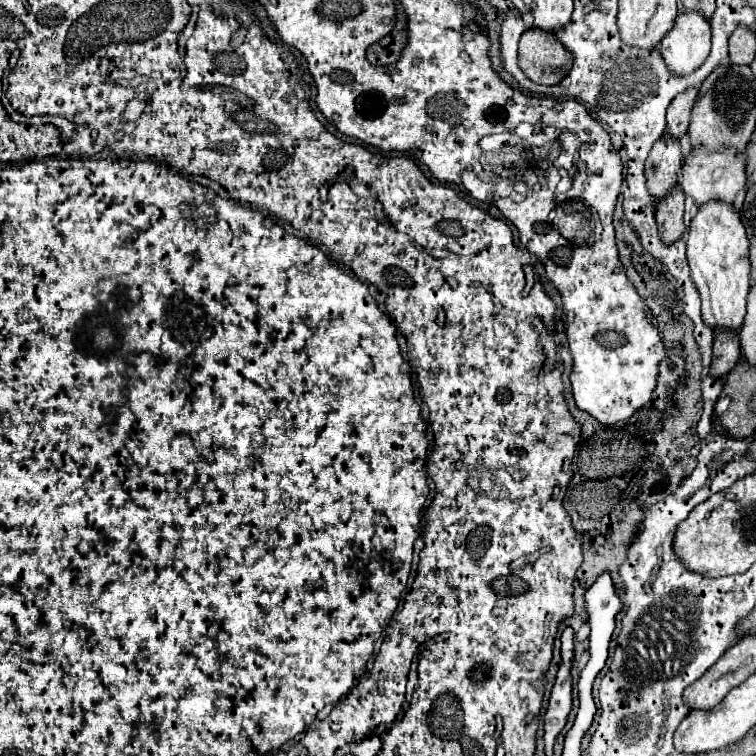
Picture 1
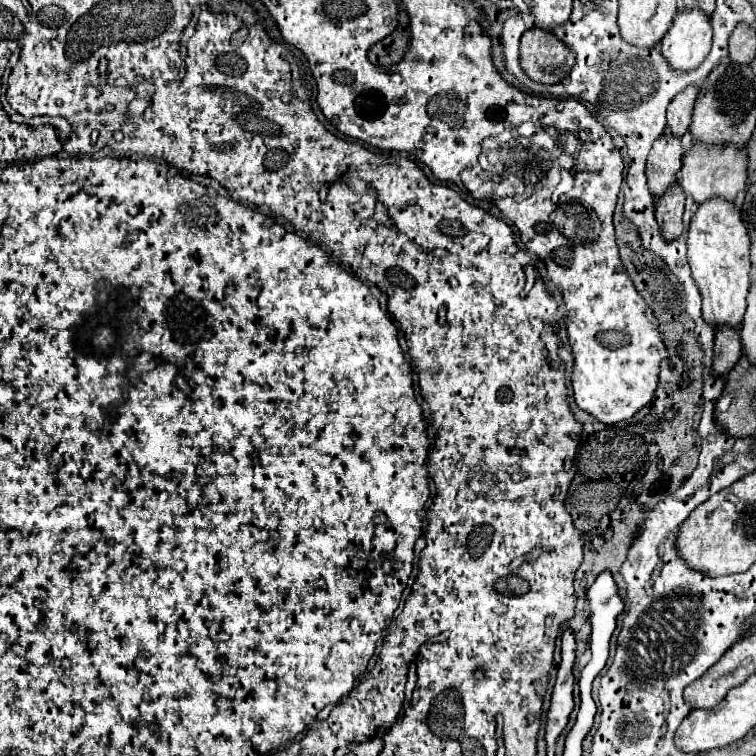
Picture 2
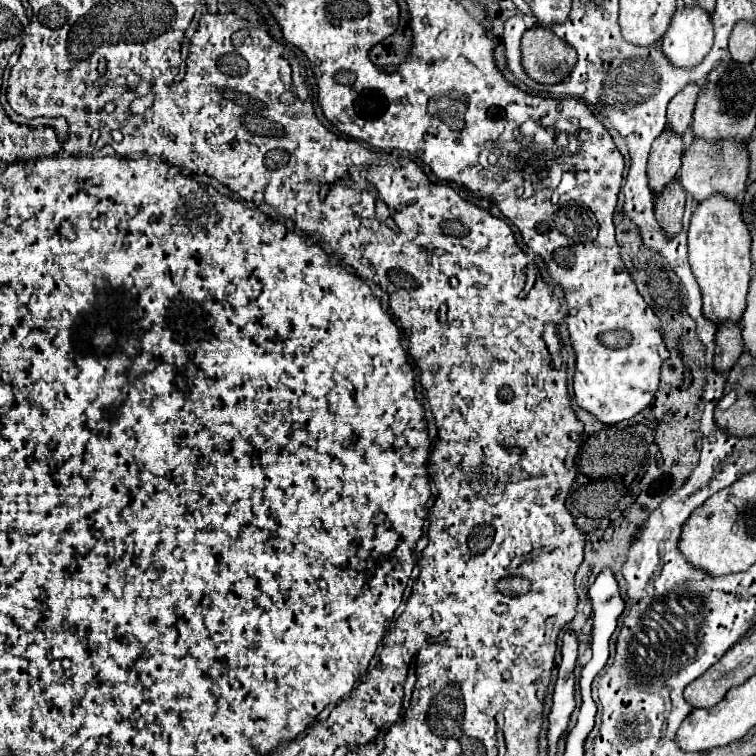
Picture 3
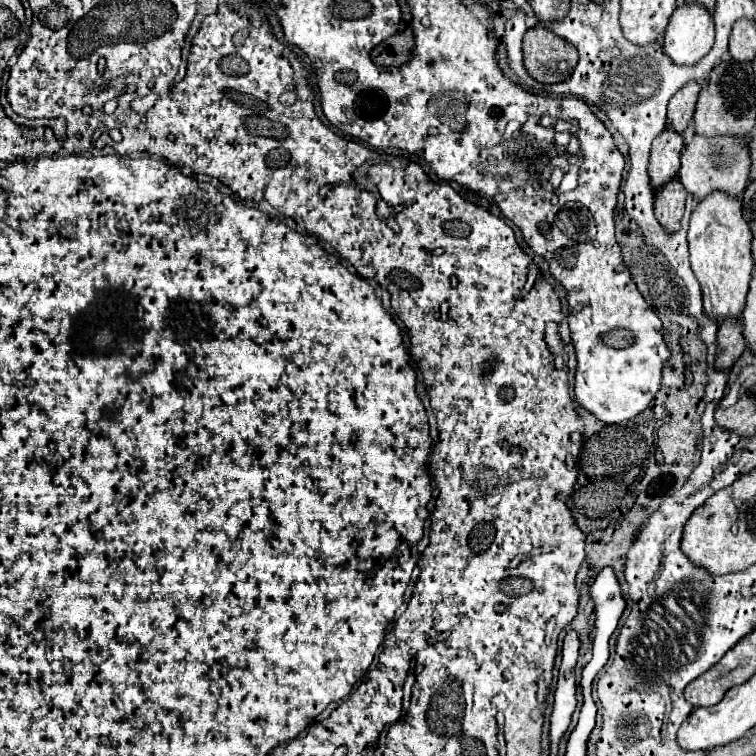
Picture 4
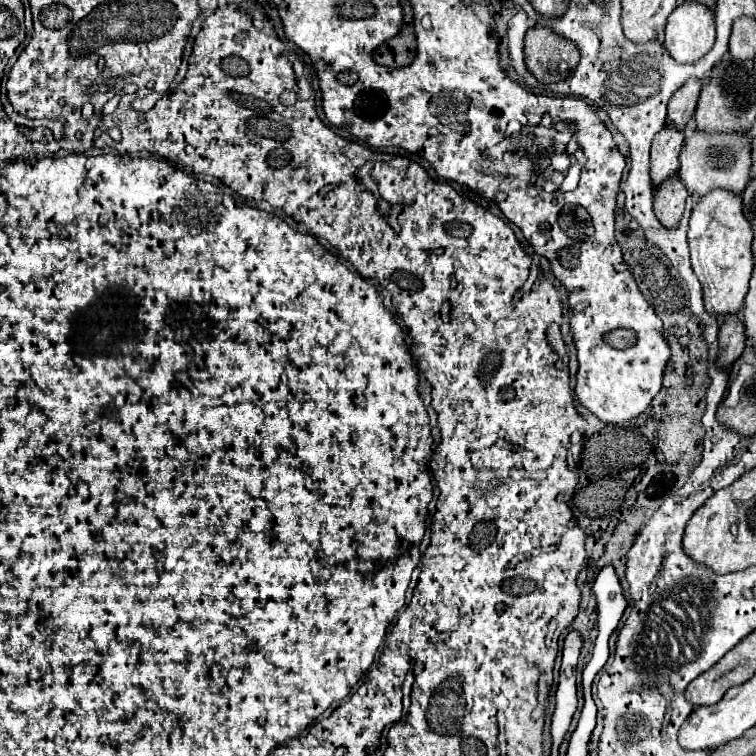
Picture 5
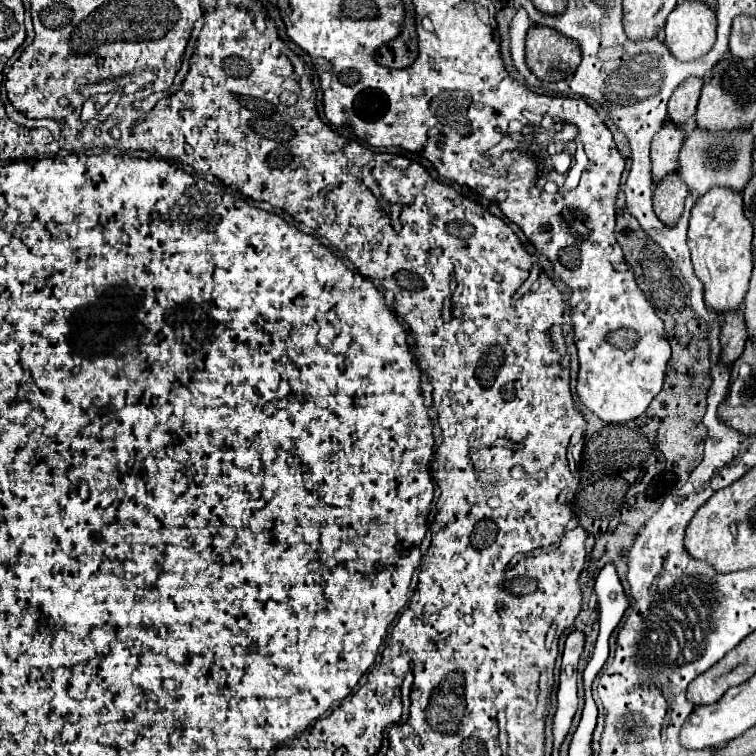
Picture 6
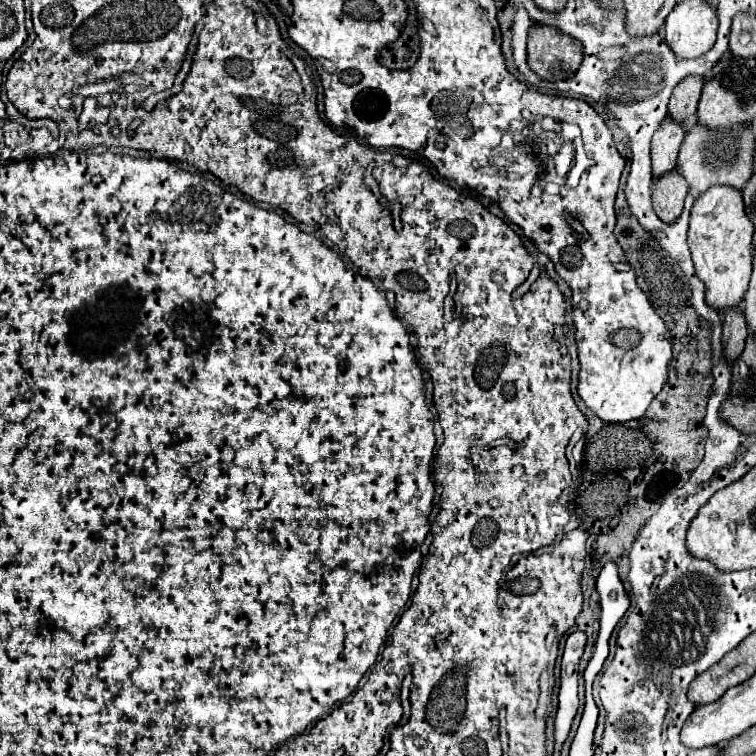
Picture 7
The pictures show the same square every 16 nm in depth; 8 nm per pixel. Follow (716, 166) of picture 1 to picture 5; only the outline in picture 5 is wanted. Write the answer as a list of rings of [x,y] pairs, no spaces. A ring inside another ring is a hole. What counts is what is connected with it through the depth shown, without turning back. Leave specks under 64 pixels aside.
[[[694,132],[692,138],[684,144],[680,152],[680,180],[684,182],[686,190],[690,194],[696,194],[698,198],[704,198],[704,194],[722,188],[734,194],[742,194],[748,180],[750,180],[750,134],[738,136],[738,134],[714,134],[706,136],[700,132]]]

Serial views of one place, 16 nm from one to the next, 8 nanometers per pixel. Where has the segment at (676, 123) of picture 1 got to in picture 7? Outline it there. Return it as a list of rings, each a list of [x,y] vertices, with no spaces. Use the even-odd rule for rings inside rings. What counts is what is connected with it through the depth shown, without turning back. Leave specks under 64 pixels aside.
[[[688,76],[684,82],[676,86],[672,92],[672,98],[668,102],[668,116],[680,124],[684,124],[690,116],[696,114],[696,106],[702,92],[702,78],[700,76]]]

